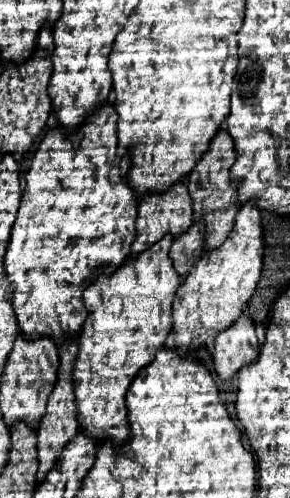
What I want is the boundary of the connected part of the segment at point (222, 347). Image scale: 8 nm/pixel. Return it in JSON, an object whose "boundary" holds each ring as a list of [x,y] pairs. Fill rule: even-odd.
{"boundary":[[[243,313],[235,325],[231,325],[227,331],[221,331],[215,339],[215,371],[225,383],[231,383],[239,369],[243,369],[251,361],[257,361],[257,357],[259,343],[255,335],[255,323],[247,313]]]}

